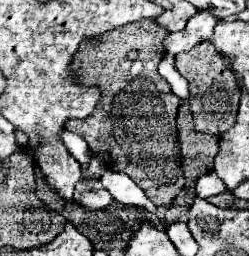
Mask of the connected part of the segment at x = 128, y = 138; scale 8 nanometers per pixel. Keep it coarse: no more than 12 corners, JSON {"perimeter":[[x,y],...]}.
{"perimeter":[[151,18],[79,44],[71,70],[97,86],[65,124],[155,206],[185,186],[181,100],[157,72]]}

